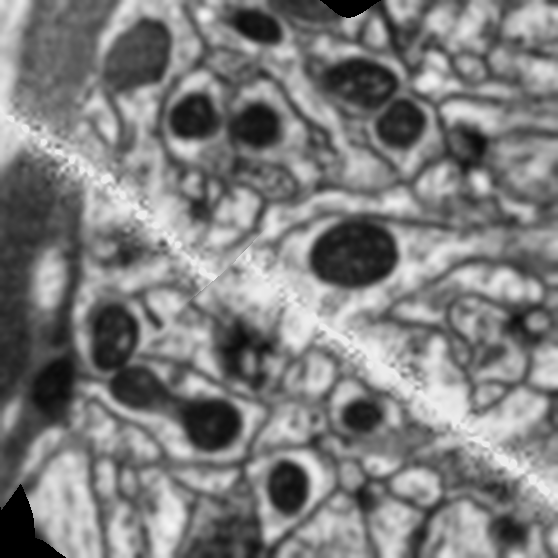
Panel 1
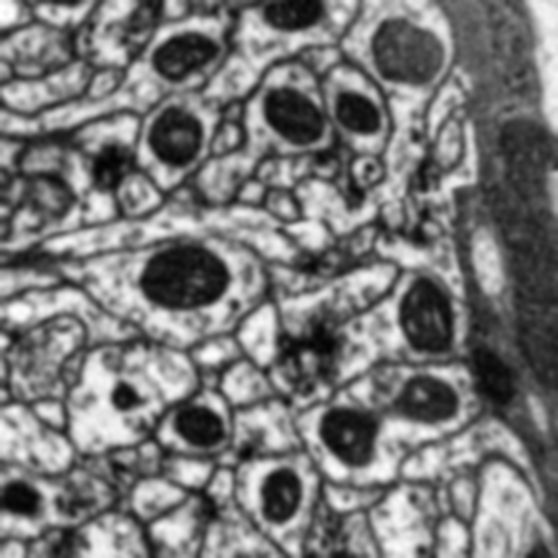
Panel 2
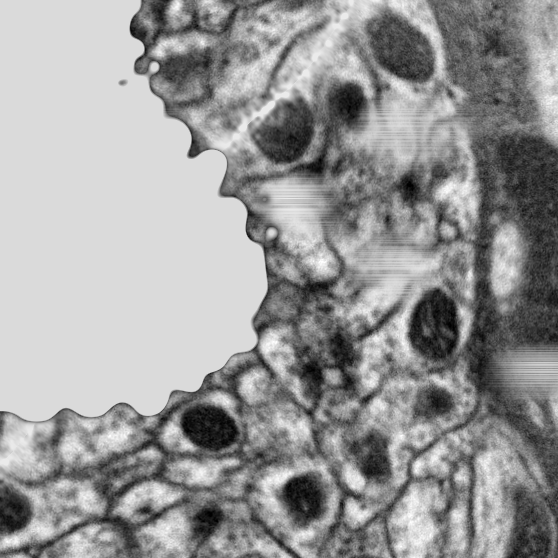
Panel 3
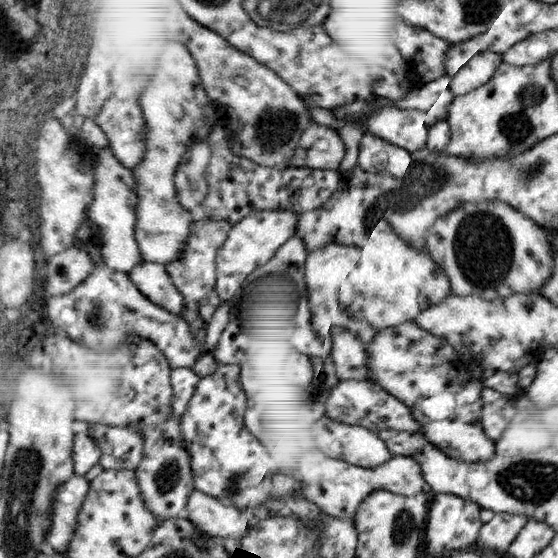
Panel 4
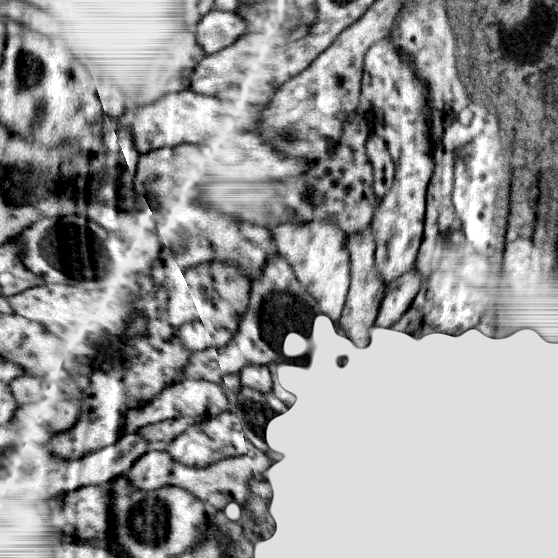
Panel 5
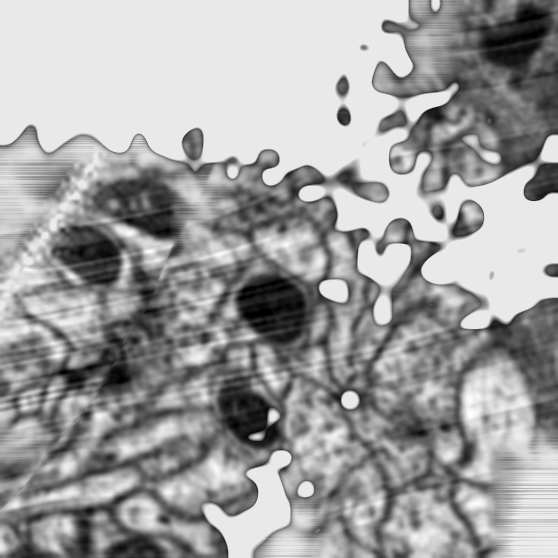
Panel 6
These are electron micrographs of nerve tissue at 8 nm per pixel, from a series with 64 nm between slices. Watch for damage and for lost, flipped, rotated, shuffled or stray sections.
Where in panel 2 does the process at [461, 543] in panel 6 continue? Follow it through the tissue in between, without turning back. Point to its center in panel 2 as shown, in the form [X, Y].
[401, 523]

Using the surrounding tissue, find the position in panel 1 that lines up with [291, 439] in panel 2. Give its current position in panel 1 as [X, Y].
[269, 429]

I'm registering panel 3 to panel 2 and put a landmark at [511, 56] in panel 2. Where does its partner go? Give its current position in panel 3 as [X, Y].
[498, 80]

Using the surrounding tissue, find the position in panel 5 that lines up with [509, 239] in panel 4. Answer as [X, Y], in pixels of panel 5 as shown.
[41, 247]

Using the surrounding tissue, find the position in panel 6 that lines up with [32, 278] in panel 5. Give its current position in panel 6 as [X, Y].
[48, 278]

